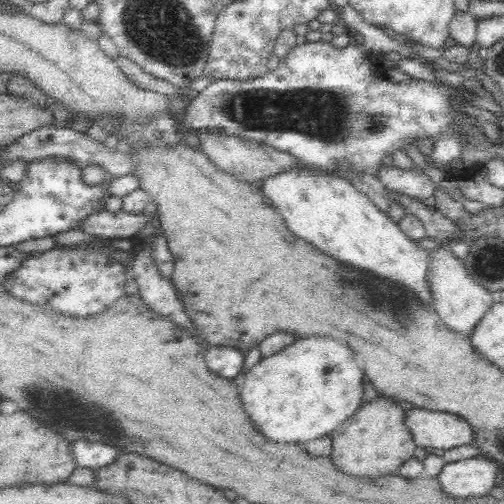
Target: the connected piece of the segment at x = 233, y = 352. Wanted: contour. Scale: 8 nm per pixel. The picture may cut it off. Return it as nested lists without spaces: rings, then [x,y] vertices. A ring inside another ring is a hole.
[[[210,346],[205,363],[218,376],[233,379],[242,372],[246,352],[224,346]]]

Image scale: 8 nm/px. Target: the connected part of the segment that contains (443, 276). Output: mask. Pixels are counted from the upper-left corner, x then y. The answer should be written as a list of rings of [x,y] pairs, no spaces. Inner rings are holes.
[[[448,245],[438,246],[436,250],[430,251],[432,262],[428,264],[428,285],[432,289],[432,299],[434,299],[434,310],[446,323],[446,326],[454,332],[465,334],[469,337],[474,330],[474,326],[482,320],[489,308],[495,303],[491,292],[478,284],[469,274],[461,259],[456,258],[449,250]]]

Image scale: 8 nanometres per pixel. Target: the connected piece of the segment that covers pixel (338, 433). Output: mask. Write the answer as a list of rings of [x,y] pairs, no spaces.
[[[378,396],[369,402],[363,402],[334,432],[330,459],[336,468],[348,475],[364,479],[381,480],[384,476],[396,473],[405,460],[414,457],[417,446],[412,433],[406,427],[406,410],[392,397]]]

